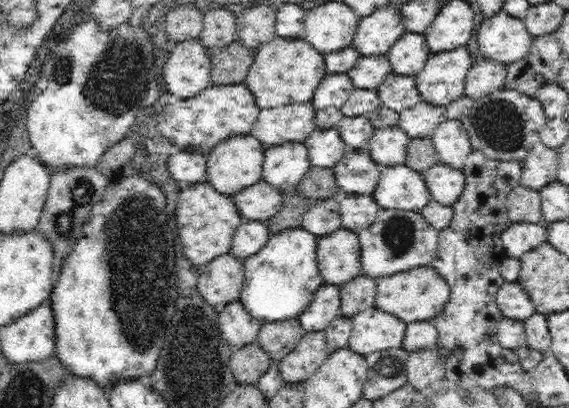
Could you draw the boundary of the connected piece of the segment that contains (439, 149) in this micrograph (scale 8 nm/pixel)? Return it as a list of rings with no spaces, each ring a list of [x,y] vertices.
[[[445,119],[435,129],[432,144],[437,153],[437,162],[454,169],[464,167],[467,155],[472,151],[470,137],[460,119]]]

